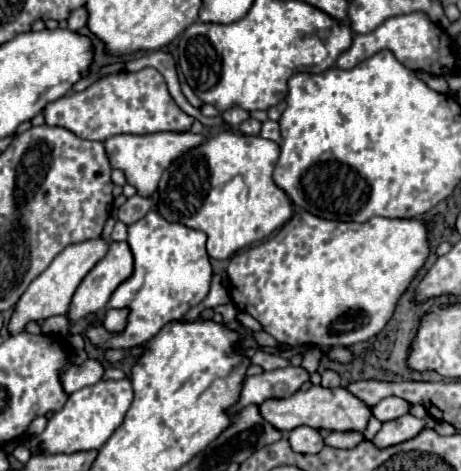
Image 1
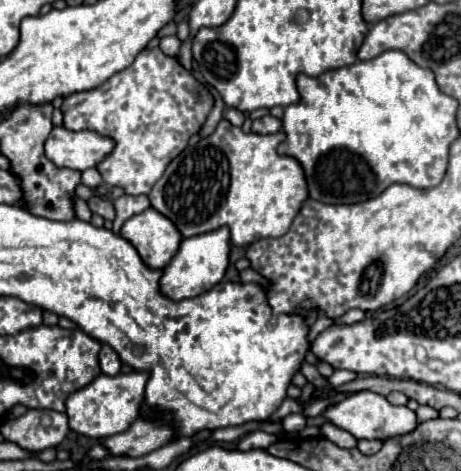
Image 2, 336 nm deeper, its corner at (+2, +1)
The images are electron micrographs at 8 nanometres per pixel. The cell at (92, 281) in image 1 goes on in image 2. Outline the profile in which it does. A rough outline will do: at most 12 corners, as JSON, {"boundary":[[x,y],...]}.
{"boundary":[[152,207],[120,235],[150,269],[162,269],[182,241]]}

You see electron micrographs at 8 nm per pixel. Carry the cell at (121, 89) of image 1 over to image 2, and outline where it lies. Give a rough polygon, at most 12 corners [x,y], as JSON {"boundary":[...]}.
{"boundary":[[142,49],[64,99],[64,127],[116,141],[104,183],[146,195],[212,109],[174,57]]}

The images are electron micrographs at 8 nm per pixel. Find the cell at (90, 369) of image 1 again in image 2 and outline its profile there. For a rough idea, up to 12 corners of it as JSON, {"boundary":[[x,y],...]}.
{"boundary":[[102,345],[98,361],[104,375],[118,375],[122,363],[110,345]]}

